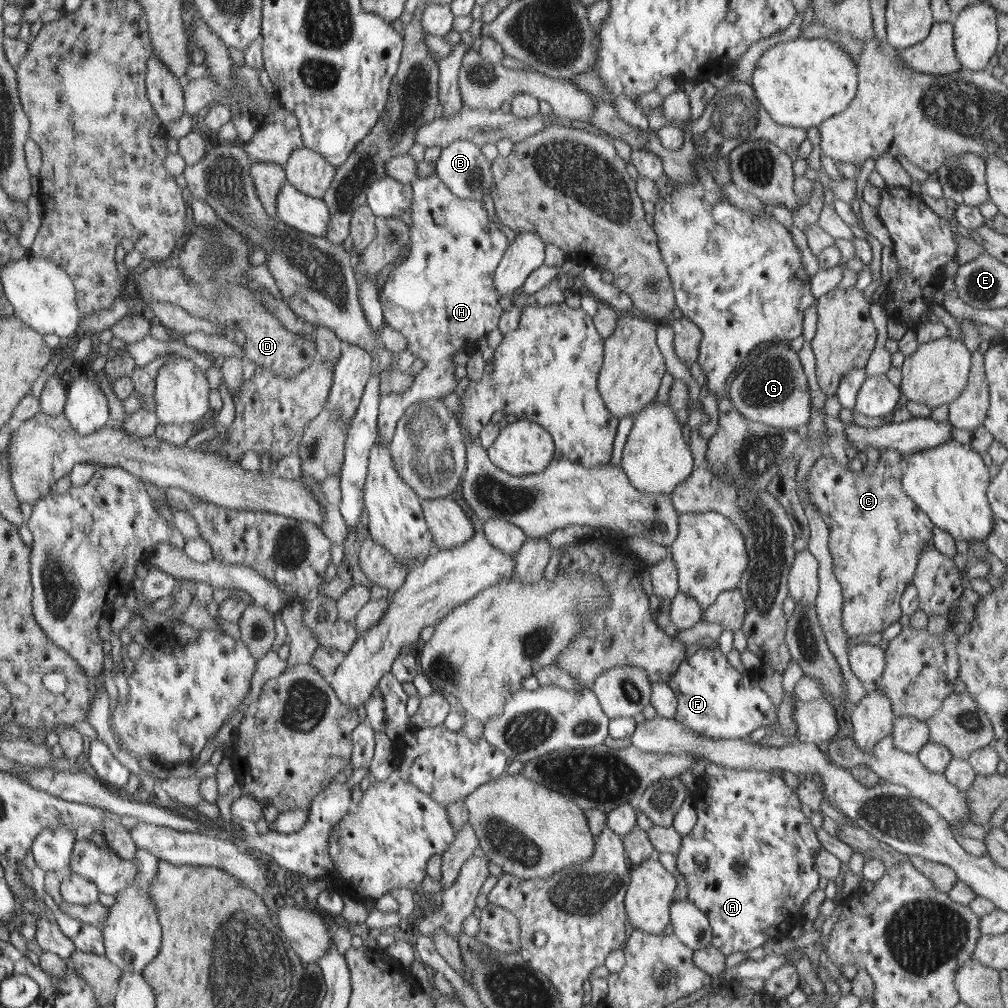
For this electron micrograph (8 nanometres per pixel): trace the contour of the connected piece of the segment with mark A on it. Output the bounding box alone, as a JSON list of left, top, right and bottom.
[676,763,823,957]

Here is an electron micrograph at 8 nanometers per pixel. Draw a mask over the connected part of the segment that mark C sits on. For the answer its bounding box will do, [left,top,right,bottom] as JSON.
[804,448,935,637]

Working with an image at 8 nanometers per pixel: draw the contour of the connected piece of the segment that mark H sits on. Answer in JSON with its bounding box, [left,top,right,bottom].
[379,174,508,401]

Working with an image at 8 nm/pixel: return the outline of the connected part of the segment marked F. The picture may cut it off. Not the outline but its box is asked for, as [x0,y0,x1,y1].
[666,648,776,739]

